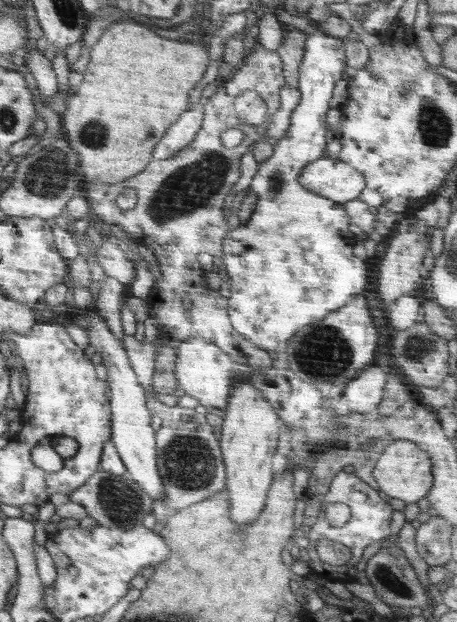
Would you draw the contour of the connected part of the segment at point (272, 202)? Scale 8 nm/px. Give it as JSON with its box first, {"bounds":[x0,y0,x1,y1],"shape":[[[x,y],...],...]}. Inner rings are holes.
{"bounds":[223,27,367,352],"shape":[[[314,27],[309,32],[309,38],[306,40],[305,58],[302,60],[301,71],[298,75],[297,88],[302,92],[301,102],[295,108],[295,111],[292,112],[290,128],[288,128],[283,138],[279,138],[279,142],[274,147],[273,155],[259,164],[258,171],[252,177],[249,190],[258,196],[253,214],[251,214],[245,224],[241,224],[237,229],[232,229],[227,238],[227,256],[224,257],[223,265],[226,267],[226,280],[230,285],[232,293],[229,296],[228,308],[232,328],[245,337],[245,339],[250,340],[253,345],[265,351],[283,352],[287,348],[289,340],[298,334],[297,330],[301,330],[307,324],[311,326],[319,320],[324,320],[331,313],[335,313],[342,307],[346,307],[347,303],[354,300],[353,296],[355,294],[363,292],[363,288],[367,284],[367,266],[365,266],[365,262],[362,259],[357,260],[357,258],[353,258],[353,244],[347,242],[347,236],[349,236],[347,226],[349,226],[350,215],[346,212],[345,204],[329,200],[327,197],[319,196],[318,193],[303,188],[301,182],[298,180],[298,176],[302,174],[307,164],[313,163],[323,157],[323,148],[327,144],[325,142],[325,132],[327,132],[327,128],[325,128],[325,112],[329,110],[329,100],[331,100],[331,94],[333,94],[333,86],[335,86],[335,82],[341,80],[343,68],[345,68],[345,48],[341,44],[341,39],[321,31],[321,28]]]}

